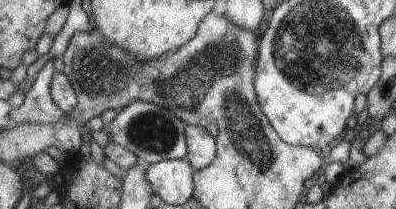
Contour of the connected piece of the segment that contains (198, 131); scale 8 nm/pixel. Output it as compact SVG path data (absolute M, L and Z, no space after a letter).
M190 127L186 130L188 154L186 157L197 169L211 165L218 156L216 137L203 128Z

